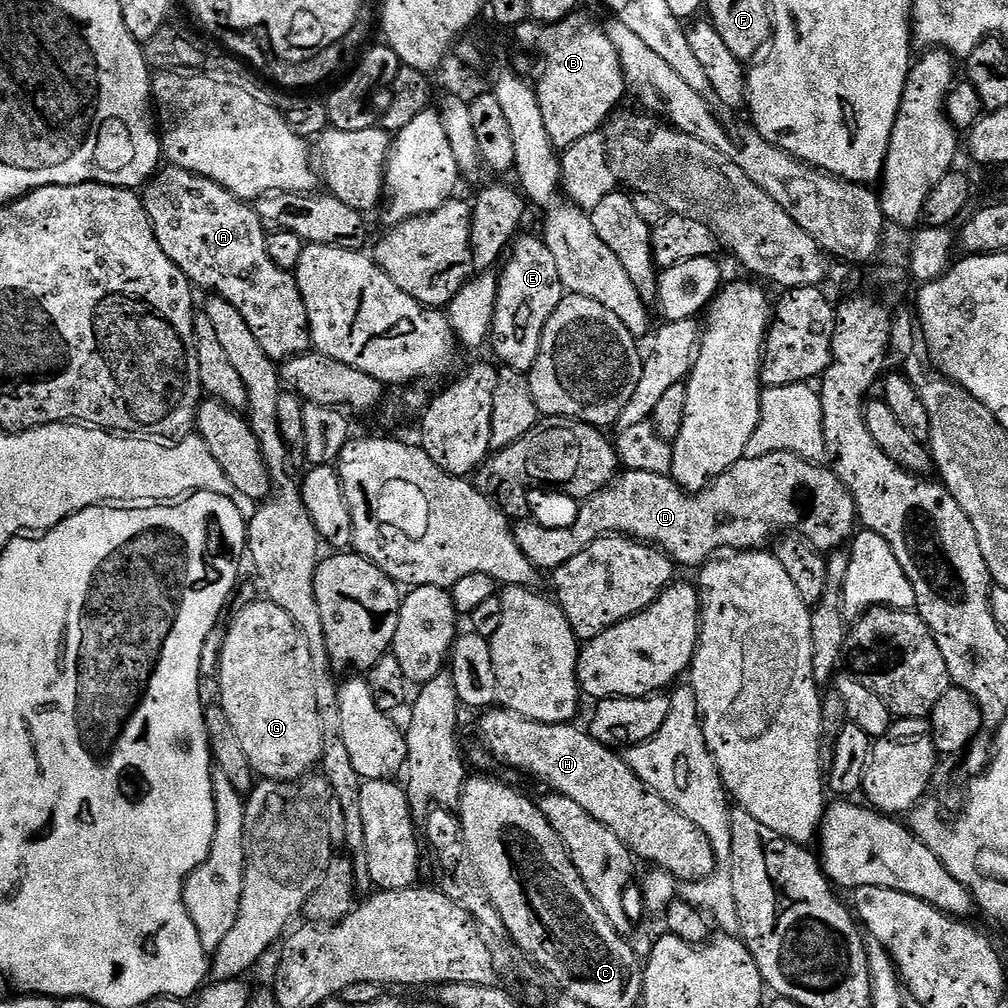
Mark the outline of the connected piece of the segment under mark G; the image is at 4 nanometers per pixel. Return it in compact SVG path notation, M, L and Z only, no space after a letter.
M259 598L253 604L248 604L232 620L232 625L227 625L224 634L224 645L220 651L220 667L218 681L220 680L220 700L218 706L230 718L230 726L234 726L234 734L238 734L238 743L242 750L246 750L246 758L250 758L250 766L257 777L266 780L298 780L307 776L319 765L322 758L322 722L318 722L318 702L314 699L314 674L310 670L310 650L298 634L298 626L294 626L290 614L282 610L282 606L274 606L267 598Z

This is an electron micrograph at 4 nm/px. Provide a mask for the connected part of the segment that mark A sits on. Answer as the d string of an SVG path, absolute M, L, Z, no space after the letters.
M164 166L148 181L142 192L144 209L154 226L154 238L166 253L166 258L186 274L197 289L205 288L212 296L221 296L242 318L258 338L258 346L266 350L270 359L283 362L292 356L302 355L312 348L312 335L308 325L306 306L298 290L295 275L289 269L279 268L266 254L268 232L262 226L255 207L247 200L240 200L230 190L218 186L210 178L202 178L185 168Z

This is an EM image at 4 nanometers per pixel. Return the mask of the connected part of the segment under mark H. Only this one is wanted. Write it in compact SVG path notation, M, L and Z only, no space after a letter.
M496 706L485 711L480 720L480 740L492 751L496 760L501 760L508 768L516 772L525 772L544 784L549 784L552 792L562 794L573 802L578 802L586 814L594 814L602 826L614 830L618 838L632 851L637 861L649 860L661 872L669 872L677 881L704 882L716 868L718 857L716 851L710 846L710 838L690 818L683 816L670 802L666 802L653 788L648 788L630 770L627 759L608 748L602 742L592 737L591 731L575 728L575 723L543 724L534 722L530 718L522 718L516 712L507 712L504 708Z

